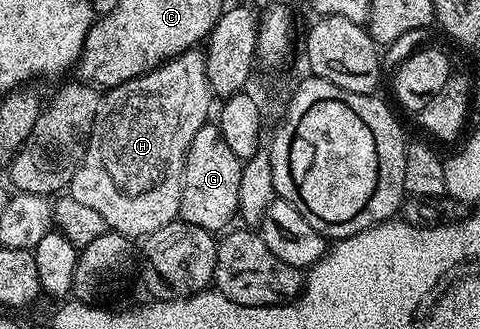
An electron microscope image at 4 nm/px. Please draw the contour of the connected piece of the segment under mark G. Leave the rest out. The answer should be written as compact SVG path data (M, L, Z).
M217 124L202 125L186 152L178 217L196 227L204 227L212 234L217 234L218 229L225 230L225 225L238 213L243 164L228 148L228 143L224 143L224 135L220 135Z

